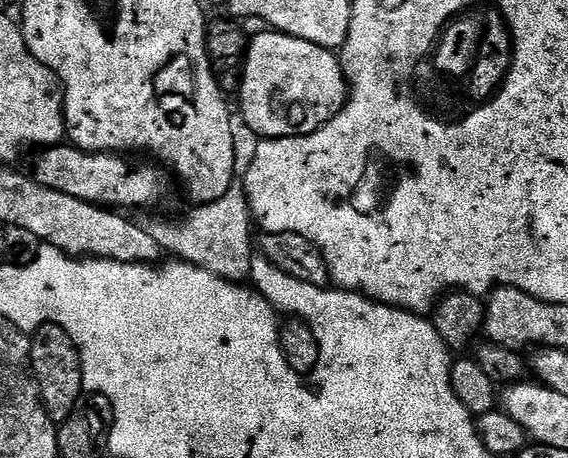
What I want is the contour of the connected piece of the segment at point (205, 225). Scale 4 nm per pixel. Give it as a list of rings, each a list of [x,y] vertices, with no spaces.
[[[237,177],[217,201],[200,204],[185,219],[167,219],[155,211],[138,216],[141,229],[153,237],[160,250],[171,252],[174,258],[203,266],[207,271],[231,282],[246,282],[251,275],[255,258],[251,237],[251,206],[248,204],[246,180]]]

